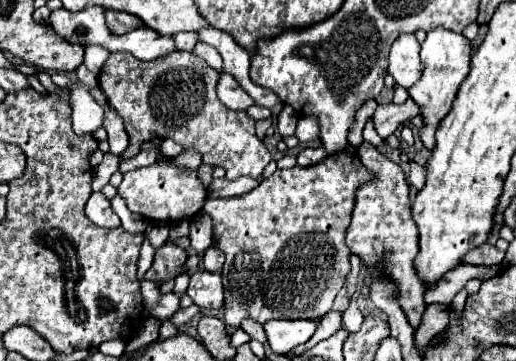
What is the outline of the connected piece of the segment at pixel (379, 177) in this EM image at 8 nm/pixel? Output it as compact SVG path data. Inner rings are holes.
M362 142L362 146L358 148L358 156L362 164L366 164L366 168L374 174L374 180L370 184L364 184L356 192L356 206L352 214L352 224L348 228L346 244L366 264L366 278L364 278L366 288L370 288L376 270L380 270L388 280L394 280L394 284L398 284L398 304L406 312L410 326L416 330L422 324L426 304L425 286L414 269L414 256L418 254L418 228L410 212L412 208L408 198L410 188L402 168L392 160L388 160L372 144Z

